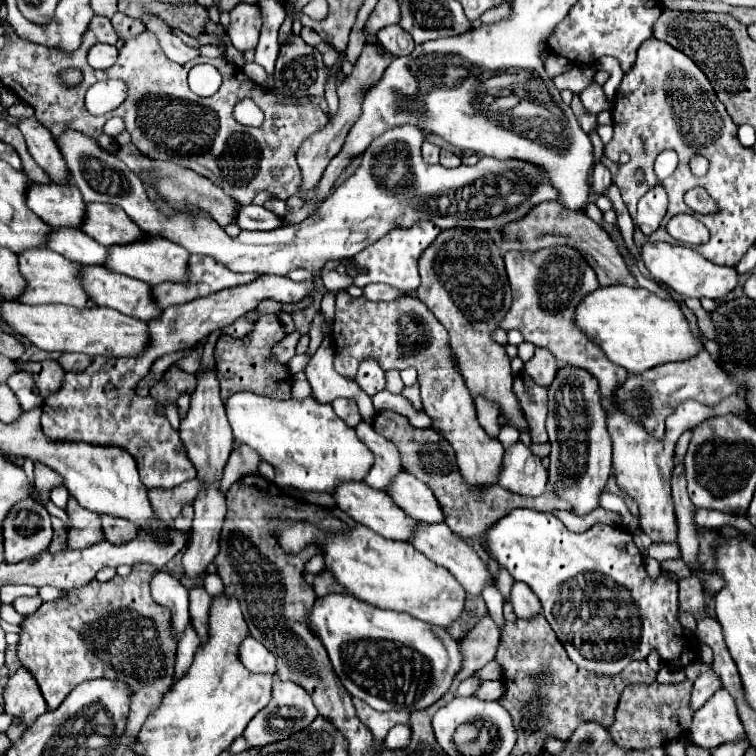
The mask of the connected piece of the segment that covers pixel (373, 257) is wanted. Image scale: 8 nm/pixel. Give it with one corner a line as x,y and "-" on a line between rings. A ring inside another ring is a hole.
420,221
412,229
394,229
392,233
388,233
388,237
382,237
380,241
376,241
374,245
370,245
352,259
356,267
364,271
358,277
354,277
354,285
366,287
368,283
386,283
406,293
414,293
420,285
416,261
420,253
438,237
438,233
440,229
436,229
436,225
432,225
430,221

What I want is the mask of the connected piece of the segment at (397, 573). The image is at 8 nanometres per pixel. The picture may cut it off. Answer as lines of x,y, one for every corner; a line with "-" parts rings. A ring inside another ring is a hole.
280,521
278,525
280,545
284,545
286,553
300,553
302,547
318,543
322,547
326,569
332,569
346,591
360,601
366,601
380,609
404,611
420,621
438,627
450,627
464,611
466,591
462,589
462,585
448,569
436,565
418,549
414,549
412,543
388,541
362,525
356,525
354,529
350,529
350,533
338,535
326,535
304,521
298,521
296,525

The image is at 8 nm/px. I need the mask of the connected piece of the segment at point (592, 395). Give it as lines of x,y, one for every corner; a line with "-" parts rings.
572,365
558,367
548,387
546,431
552,443
546,489
564,497
576,515
590,513
598,507
600,493
612,469
612,439
606,431
606,411
600,401
598,381
592,373

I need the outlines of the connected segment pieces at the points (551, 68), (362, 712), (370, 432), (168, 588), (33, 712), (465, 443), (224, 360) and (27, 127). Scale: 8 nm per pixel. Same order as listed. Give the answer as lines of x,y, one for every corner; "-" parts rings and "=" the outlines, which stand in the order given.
550,55
548,59
546,59
546,73
548,73
548,77
556,77
556,75
560,75
560,73
566,73
572,67
572,63
568,61
568,59
564,59
564,57
558,57
558,55
=
352,699
354,707
356,707
356,715
360,721
364,721
364,725
372,731
376,745
382,745
382,741
386,739
388,731
394,725
410,725
410,713
376,713
372,707
364,705
364,701
360,699
=
364,421
356,427
356,433
358,433
360,441
374,453
374,459
376,459
370,473
364,477
364,483
370,485
372,489
386,491
388,485
394,481
394,477
402,471
400,453
396,449
396,445
392,445
392,441
388,441
384,437
380,437
380,433
376,433
374,427
=
156,573
156,577
150,582
150,592
158,605
170,609
173,637
180,639
190,621
188,589
170,573
=
20,667
8,679
4,687
4,709
6,713
22,719
26,725
32,725
38,715
48,711
40,687
28,669
=
340,291
336,297
336,317
330,335
336,341
334,367
342,377
352,379
358,365
368,357
374,357
384,371
414,367
422,389
424,413
432,417
432,429
446,437
454,447
456,465
464,483
474,491
496,485
504,447
498,439
488,437
480,427
472,395
464,385
460,371
454,367
448,333
420,299
400,297
396,301
368,301
366,297
354,299
346,291
=
262,315
256,321
252,335
246,339
232,339
228,335
220,335
214,359
216,359
216,377
220,381
220,395
226,401
236,391
250,391
258,395
266,395
270,399
290,399
290,373
284,365
276,365
276,361
268,361
268,353
272,347
284,337
284,329
280,329
280,321
276,315
=
36,117
20,119
16,127
22,131
28,145
28,153
34,157
34,161
52,177
54,183
66,183
68,179
66,161
50,131

